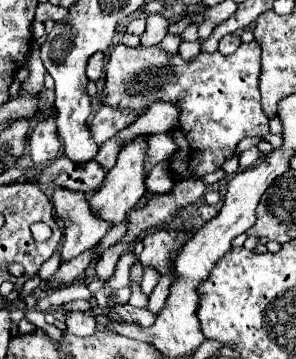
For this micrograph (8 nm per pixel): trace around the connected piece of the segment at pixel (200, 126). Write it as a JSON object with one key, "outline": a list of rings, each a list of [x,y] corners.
{"outline":[[[252,40],[248,44],[240,44],[240,48],[230,54],[222,56],[220,52],[214,54],[198,54],[194,60],[184,62],[180,56],[168,58],[160,46],[152,48],[128,48],[118,44],[110,52],[110,60],[106,64],[106,90],[100,98],[102,104],[118,106],[118,108],[132,108],[144,112],[156,100],[170,100],[182,108],[182,116],[178,128],[174,130],[174,140],[178,144],[176,150],[168,161],[169,170],[174,172],[176,178],[200,178],[216,168],[232,156],[236,144],[246,138],[262,138],[268,134],[268,118],[260,106],[260,92],[258,92],[258,76],[260,76],[260,48],[258,42]]]}

